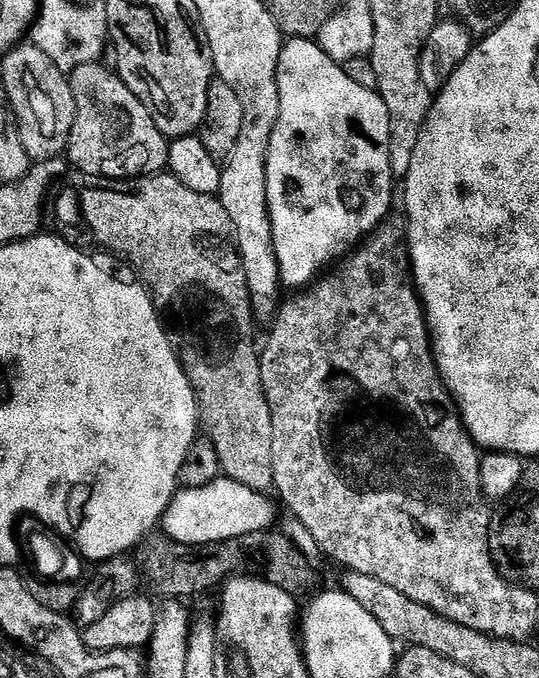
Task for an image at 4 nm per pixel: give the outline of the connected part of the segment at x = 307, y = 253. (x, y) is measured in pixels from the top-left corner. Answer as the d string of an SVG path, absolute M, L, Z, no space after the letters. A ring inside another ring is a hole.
M288 38L283 41L276 81L280 95L280 109L278 110L278 122L274 126L274 134L268 143L268 165L266 166L266 192L268 194L272 233L274 234L272 245L274 246L274 254L278 258L281 285L285 289L292 288L288 290L300 290L313 283L333 262L339 261L341 257L351 252L383 220L388 219L393 211L392 183L394 183L394 177L390 166L390 110L386 110L386 102L382 99L380 93L375 92L373 96L368 96L368 132L360 132L360 136L368 136L368 140L352 140L352 144L360 144L360 148L316 148L316 144L336 144L336 108L340 108L340 96L348 96L348 100L356 100L356 104L364 104L364 88L358 86L358 82L354 82L354 78L347 76L343 67L328 57L315 39L297 40ZM328 116L332 116L332 132L328 132ZM284 124L288 124L288 128L292 128L292 124L296 124L296 128L300 128L300 124L304 124L304 128L324 128L324 132L328 132L328 136L332 136L332 140L304 140L304 136L292 136L292 132L284 132Z

